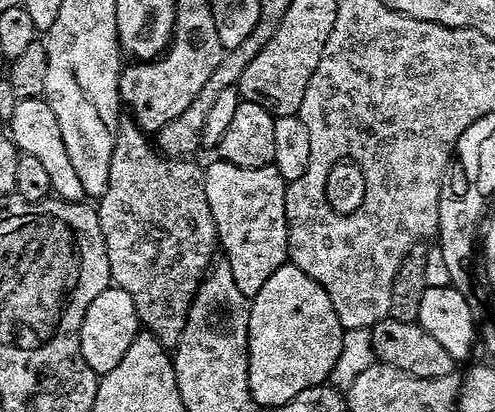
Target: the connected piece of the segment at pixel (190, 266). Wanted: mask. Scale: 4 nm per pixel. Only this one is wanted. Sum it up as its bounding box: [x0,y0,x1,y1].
[96,127,220,350]

